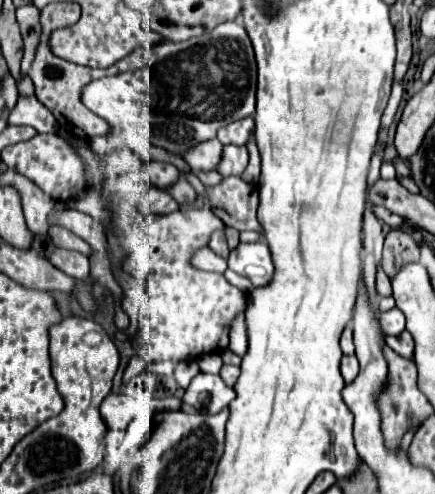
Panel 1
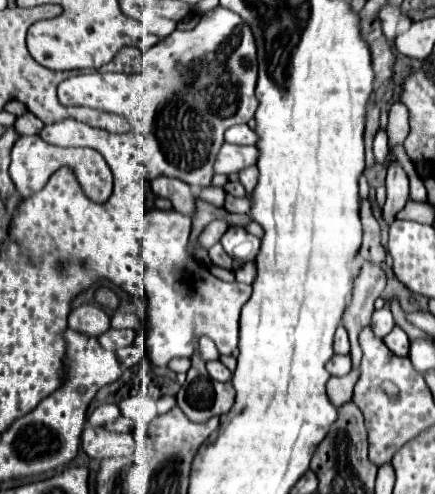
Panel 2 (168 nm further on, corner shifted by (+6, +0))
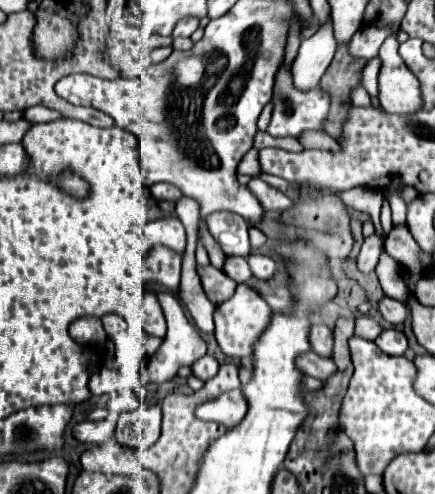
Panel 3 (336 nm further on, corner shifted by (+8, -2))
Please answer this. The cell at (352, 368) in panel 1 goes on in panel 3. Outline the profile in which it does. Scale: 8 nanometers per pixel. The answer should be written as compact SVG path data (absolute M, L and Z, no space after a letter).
M302 353L296 357L296 367L304 373L304 375L310 375L310 377L316 377L320 381L324 381L326 377L330 377L330 373L334 373L336 365L332 359L326 359L326 357L320 357L316 353Z

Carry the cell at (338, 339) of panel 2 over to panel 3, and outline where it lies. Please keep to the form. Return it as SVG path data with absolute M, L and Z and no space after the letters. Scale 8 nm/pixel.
M312 325L310 327L310 347L316 355L330 357L332 345L334 345L334 337L326 325Z

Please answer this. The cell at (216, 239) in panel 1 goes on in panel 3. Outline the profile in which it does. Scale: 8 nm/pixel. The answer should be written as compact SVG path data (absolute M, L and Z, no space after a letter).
M228 257L224 273L228 277L232 277L236 283L246 283L252 277L252 271L250 271L246 257Z

